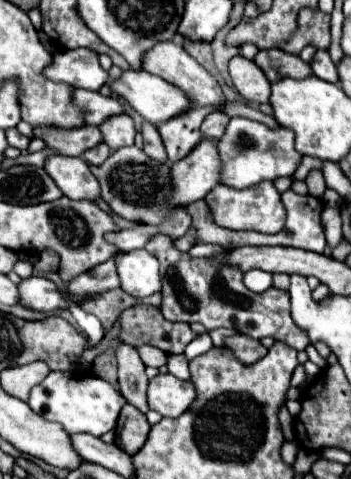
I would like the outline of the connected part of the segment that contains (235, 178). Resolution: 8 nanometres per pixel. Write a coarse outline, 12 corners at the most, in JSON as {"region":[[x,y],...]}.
{"region":[[231,118],[219,184],[291,178],[303,158],[289,128]]}

